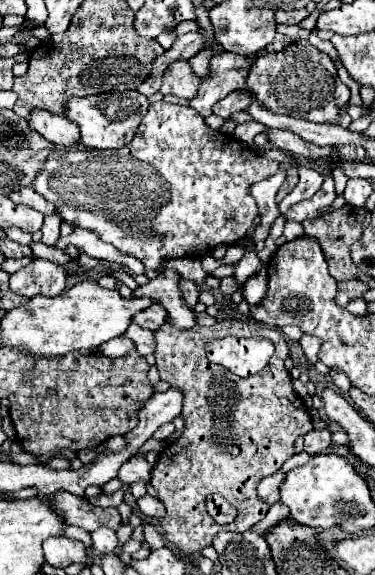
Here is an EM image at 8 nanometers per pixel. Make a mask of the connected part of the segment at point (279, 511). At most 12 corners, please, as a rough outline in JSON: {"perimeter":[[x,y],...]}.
{"perimeter":[[282,502],[270,506],[266,518],[252,530],[264,534],[288,518]]}

